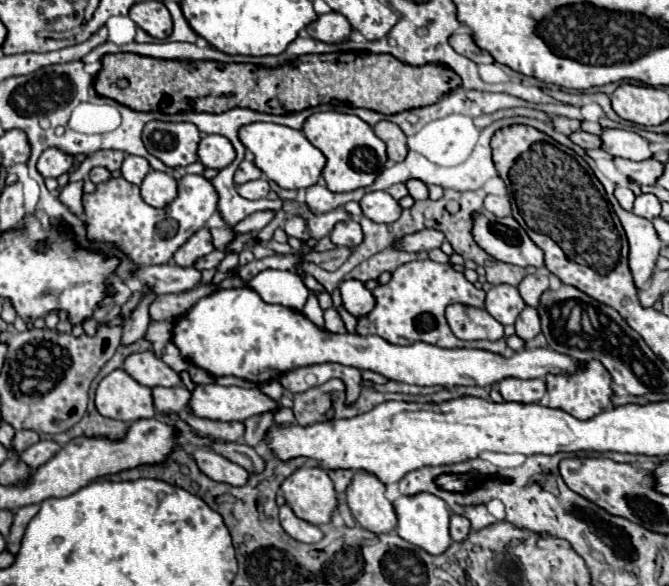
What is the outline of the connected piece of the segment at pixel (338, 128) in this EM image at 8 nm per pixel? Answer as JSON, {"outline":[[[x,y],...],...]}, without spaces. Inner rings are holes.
{"outline":[[[336,110],[316,112],[306,118],[302,132],[326,156],[322,178],[326,180],[326,188],[332,192],[350,192],[356,188],[366,188],[384,170],[386,144],[364,120],[354,114],[344,114]]]}

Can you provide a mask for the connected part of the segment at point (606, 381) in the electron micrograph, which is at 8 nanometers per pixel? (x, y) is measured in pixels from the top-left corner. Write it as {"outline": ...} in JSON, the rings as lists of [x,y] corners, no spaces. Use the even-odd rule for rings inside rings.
{"outline":[[[590,360],[586,364],[586,370],[578,370],[572,376],[548,374],[546,376],[546,400],[548,400],[550,408],[562,408],[568,414],[576,416],[578,420],[588,420],[610,406],[610,396],[612,396],[610,382],[612,382],[612,378],[610,378],[608,370],[604,370],[604,366],[600,366],[600,362]]]}

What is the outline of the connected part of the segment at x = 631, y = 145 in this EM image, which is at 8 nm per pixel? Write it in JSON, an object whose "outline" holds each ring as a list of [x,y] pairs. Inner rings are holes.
{"outline":[[[602,128],[600,140],[602,140],[602,150],[612,156],[620,156],[620,158],[628,158],[628,160],[652,158],[648,140],[644,140],[640,134],[636,134],[632,130]]]}

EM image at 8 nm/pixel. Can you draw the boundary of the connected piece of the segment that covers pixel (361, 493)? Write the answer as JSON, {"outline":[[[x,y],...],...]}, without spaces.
{"outline":[[[356,470],[350,486],[346,488],[346,502],[356,522],[374,532],[384,534],[396,528],[396,512],[386,498],[384,484],[364,470]]]}

